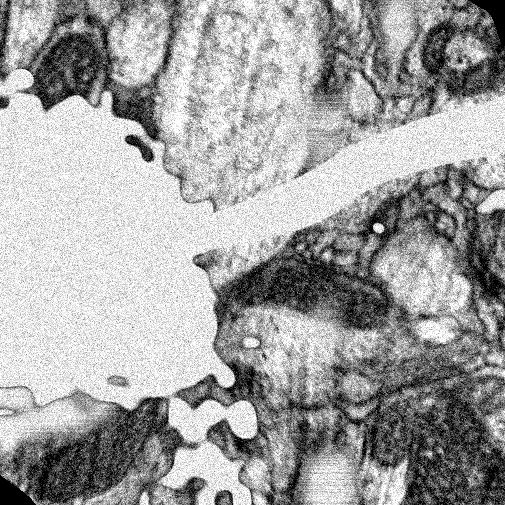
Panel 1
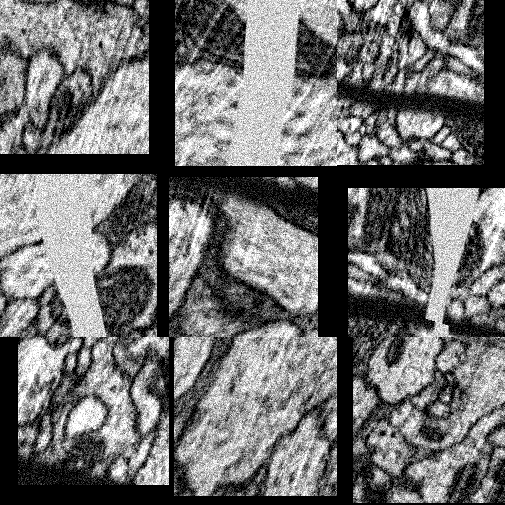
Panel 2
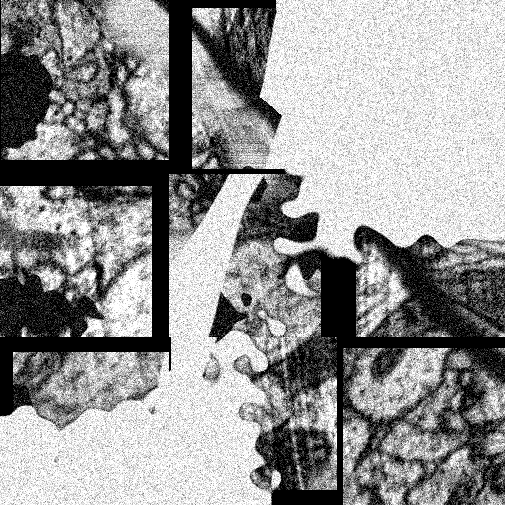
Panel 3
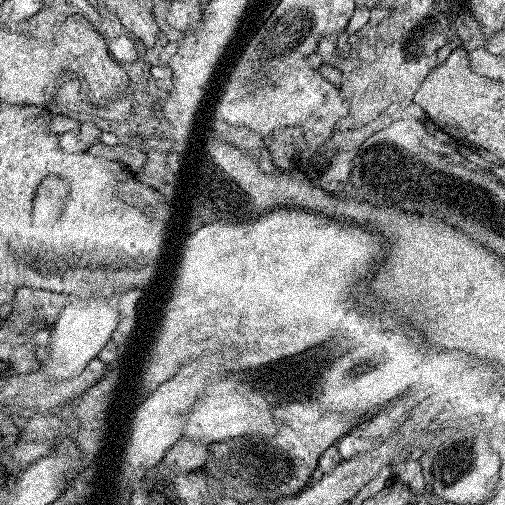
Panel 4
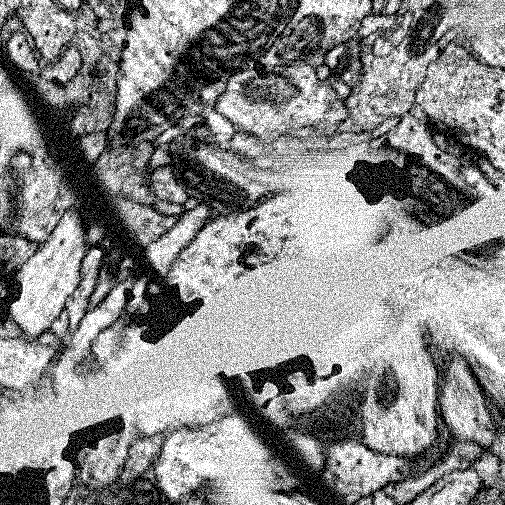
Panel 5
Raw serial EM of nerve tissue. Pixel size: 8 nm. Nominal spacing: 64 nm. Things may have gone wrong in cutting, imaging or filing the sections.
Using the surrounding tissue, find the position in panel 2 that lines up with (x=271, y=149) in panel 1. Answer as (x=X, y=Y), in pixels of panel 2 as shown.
(x=135, y=106)

